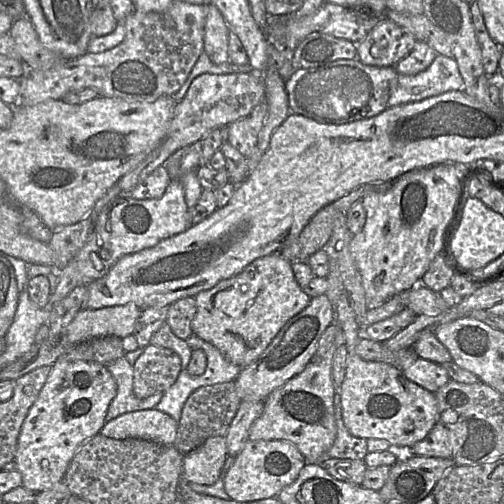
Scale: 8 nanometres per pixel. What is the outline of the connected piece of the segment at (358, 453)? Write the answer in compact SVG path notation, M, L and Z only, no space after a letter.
M340 394L334 396L334 417L337 427L336 438L327 453L328 458L363 460L367 450L367 440L349 433L342 420Z

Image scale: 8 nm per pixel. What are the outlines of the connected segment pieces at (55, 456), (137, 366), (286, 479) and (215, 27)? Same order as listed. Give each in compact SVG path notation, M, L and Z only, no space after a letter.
M61 355L52 365L52 370L38 398L29 409L18 437L14 463L22 476L22 486L35 492L51 490L64 479L68 466L79 447L100 433L105 424L108 407L117 393L116 382L106 366L83 360L71 361Z
M149 344L133 365L133 392L138 399L164 393L178 378L181 358L174 351Z
M248 440L225 475L224 490L236 502L274 498L298 477L306 463L305 457L288 441Z
M208 2L203 51L215 64L224 64L230 61L228 49L229 32L220 11L214 4Z

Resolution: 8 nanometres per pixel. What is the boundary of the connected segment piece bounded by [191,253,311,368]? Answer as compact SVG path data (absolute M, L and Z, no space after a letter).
M279 253L254 260L240 273L194 298L197 312L191 324L192 333L217 347L240 368L253 363L279 330L311 300L296 282L292 263Z

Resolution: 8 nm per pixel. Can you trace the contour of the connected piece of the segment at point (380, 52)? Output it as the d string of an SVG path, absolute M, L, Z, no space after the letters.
M384 16L362 41L355 43L357 59L369 66L395 66L417 42L409 32Z

